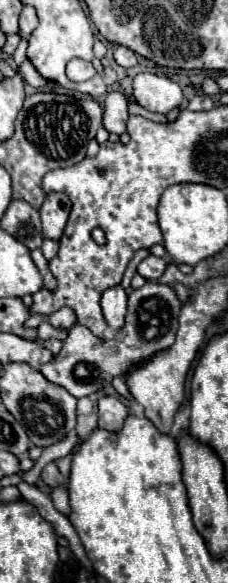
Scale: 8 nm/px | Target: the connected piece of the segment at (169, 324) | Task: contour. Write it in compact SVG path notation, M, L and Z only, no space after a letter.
M146 282L142 288L132 290L132 294L128 296L126 322L116 332L114 338L102 340L90 334L86 326L76 324L72 330L68 330L68 338L64 340L64 346L58 352L58 356L54 356L58 360L40 366L40 372L46 380L66 388L74 398L102 392L108 384L112 384L114 378L126 380L128 372L134 366L148 362L154 354L164 352L172 346L178 330L178 314L180 314L180 302L172 286Z

